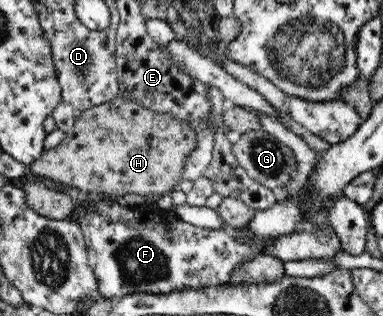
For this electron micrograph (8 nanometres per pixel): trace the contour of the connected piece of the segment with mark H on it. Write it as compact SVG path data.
M117 97L106 104L86 110L74 126L66 133L66 138L53 149L46 149L40 160L30 165L33 174L52 178L56 182L64 182L80 189L83 195L89 192L104 194L164 194L174 190L182 181L184 166L192 152L198 148L196 129L188 123L174 117L172 113L156 112L134 99Z

